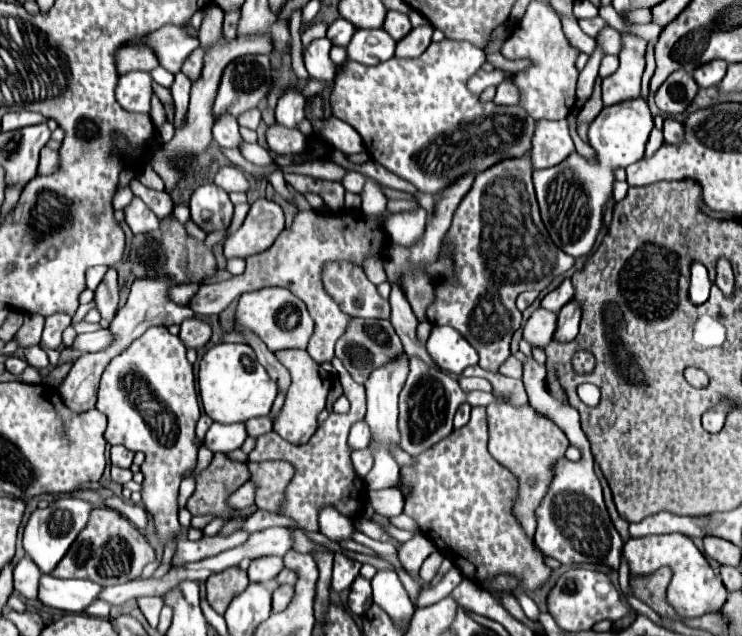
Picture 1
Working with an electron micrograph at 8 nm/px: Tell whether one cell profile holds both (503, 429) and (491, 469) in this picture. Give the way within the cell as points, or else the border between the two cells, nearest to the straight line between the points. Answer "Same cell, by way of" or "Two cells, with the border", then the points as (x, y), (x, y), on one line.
Two cells, with the border (486, 408), (489, 435), (488, 451), (500, 465), (511, 471), (512, 475), (517, 479), (518, 490), (513, 512), (524, 533), (529, 538), (532, 538)

